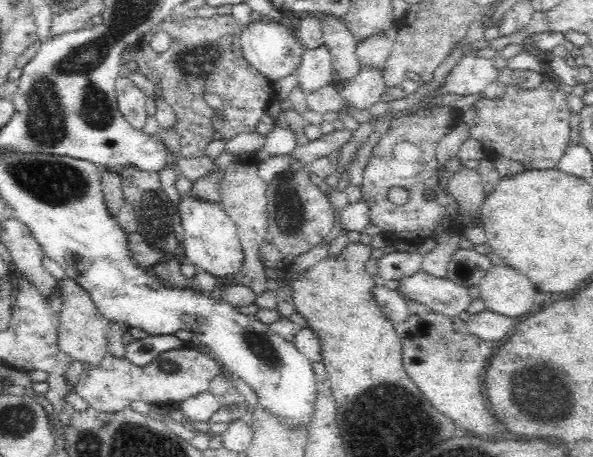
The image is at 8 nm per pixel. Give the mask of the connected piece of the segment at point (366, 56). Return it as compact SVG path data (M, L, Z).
M397 25L365 39L357 45L356 54L362 67L368 67L379 73L386 61L396 38Z

